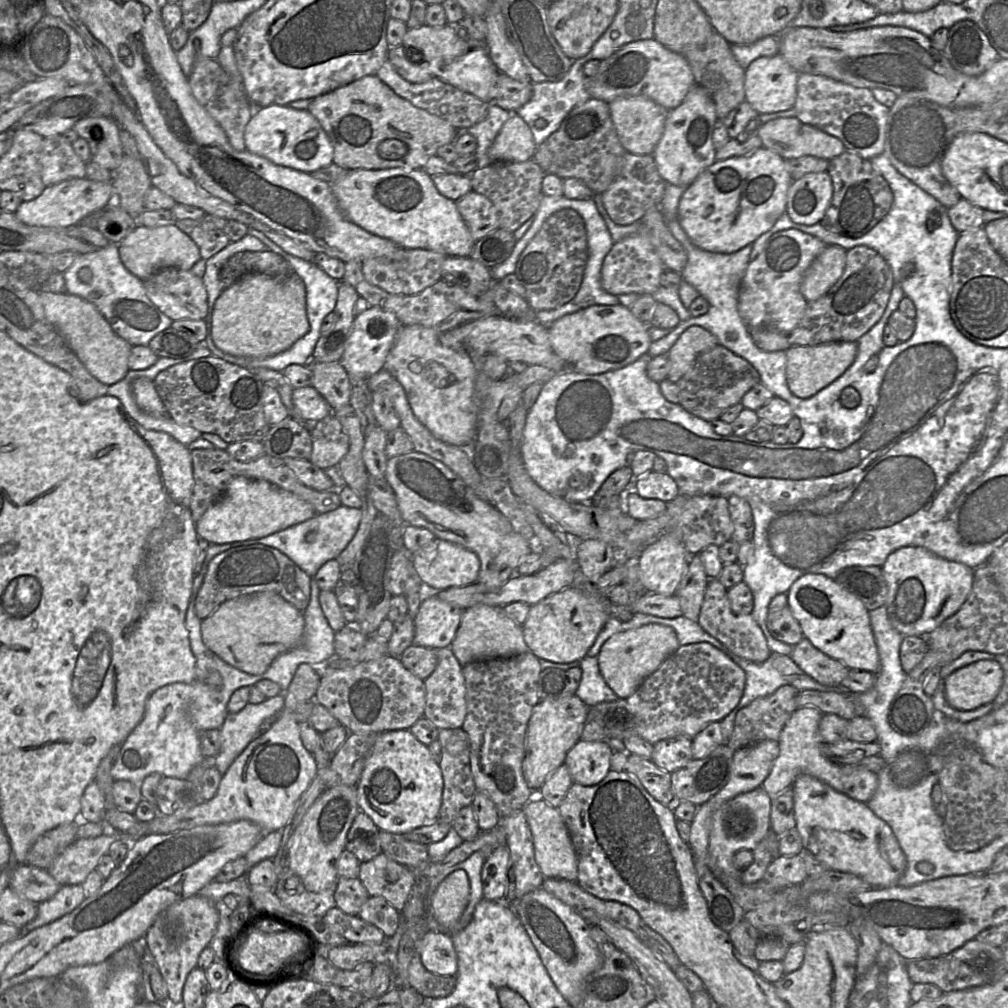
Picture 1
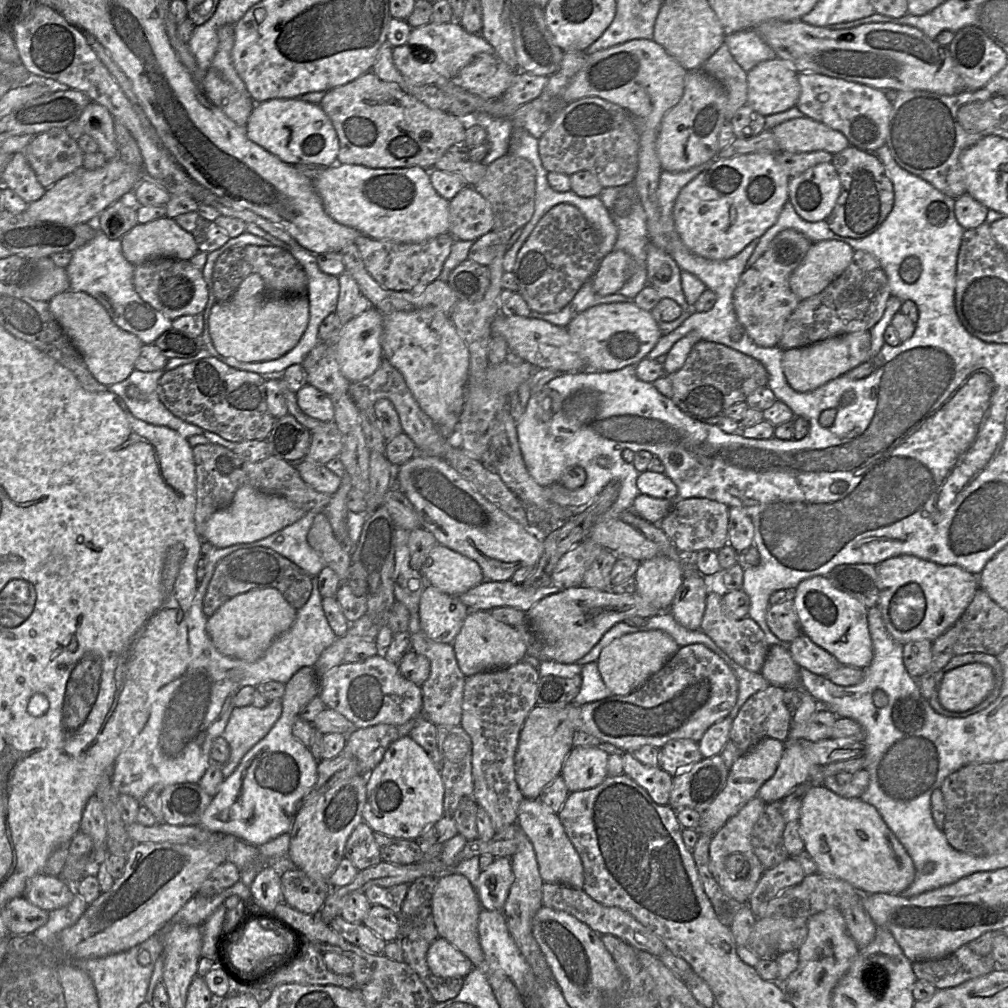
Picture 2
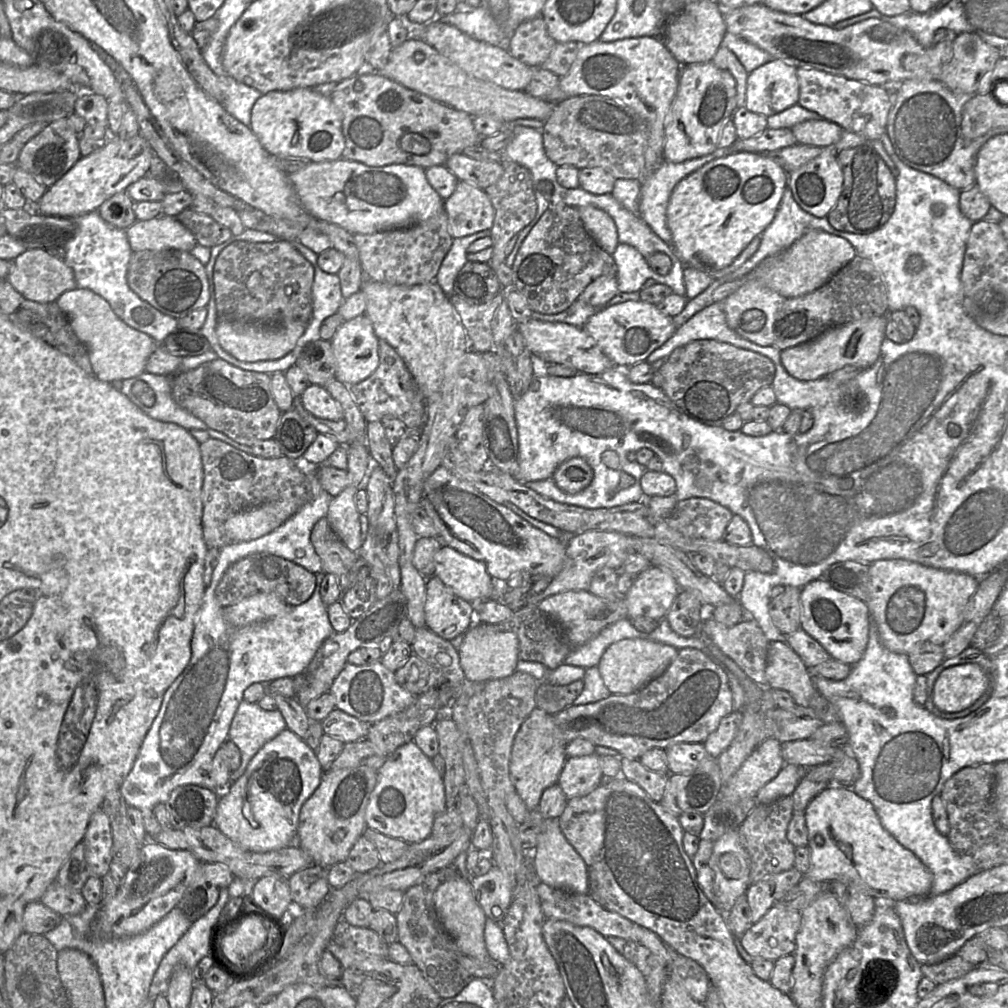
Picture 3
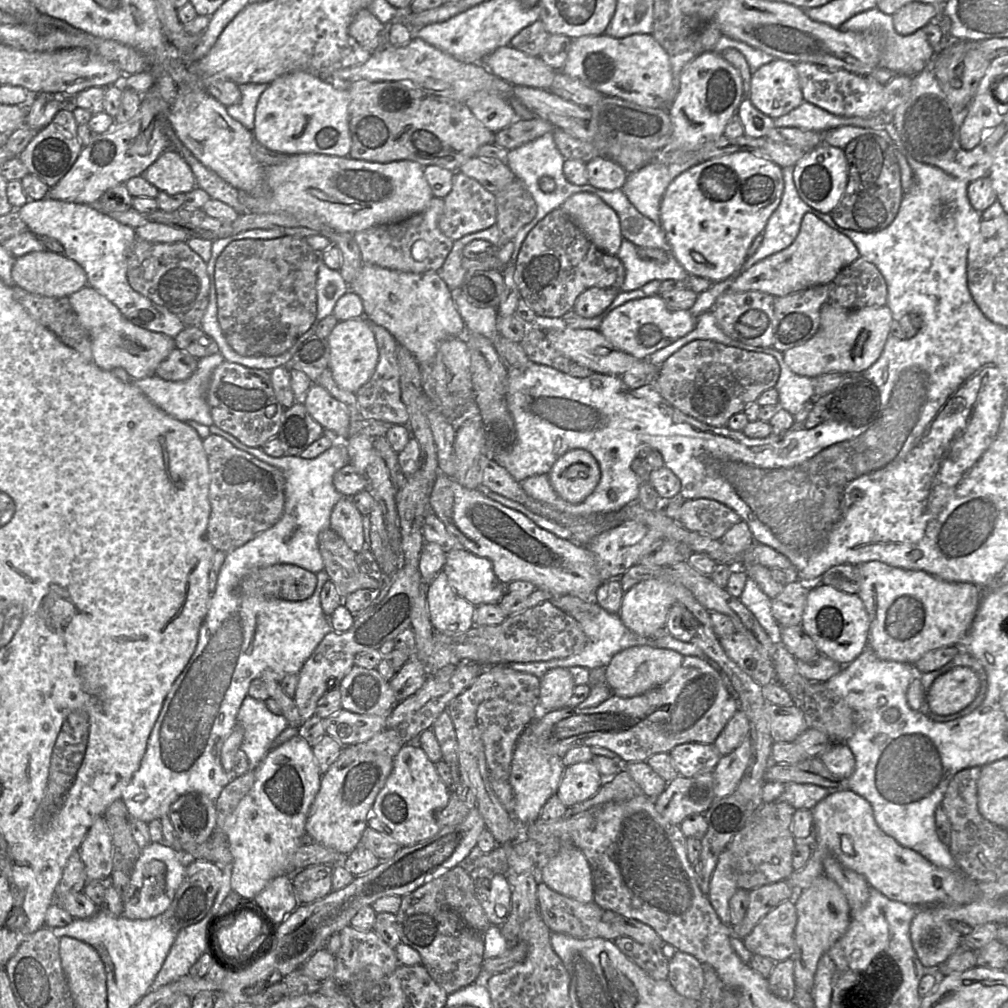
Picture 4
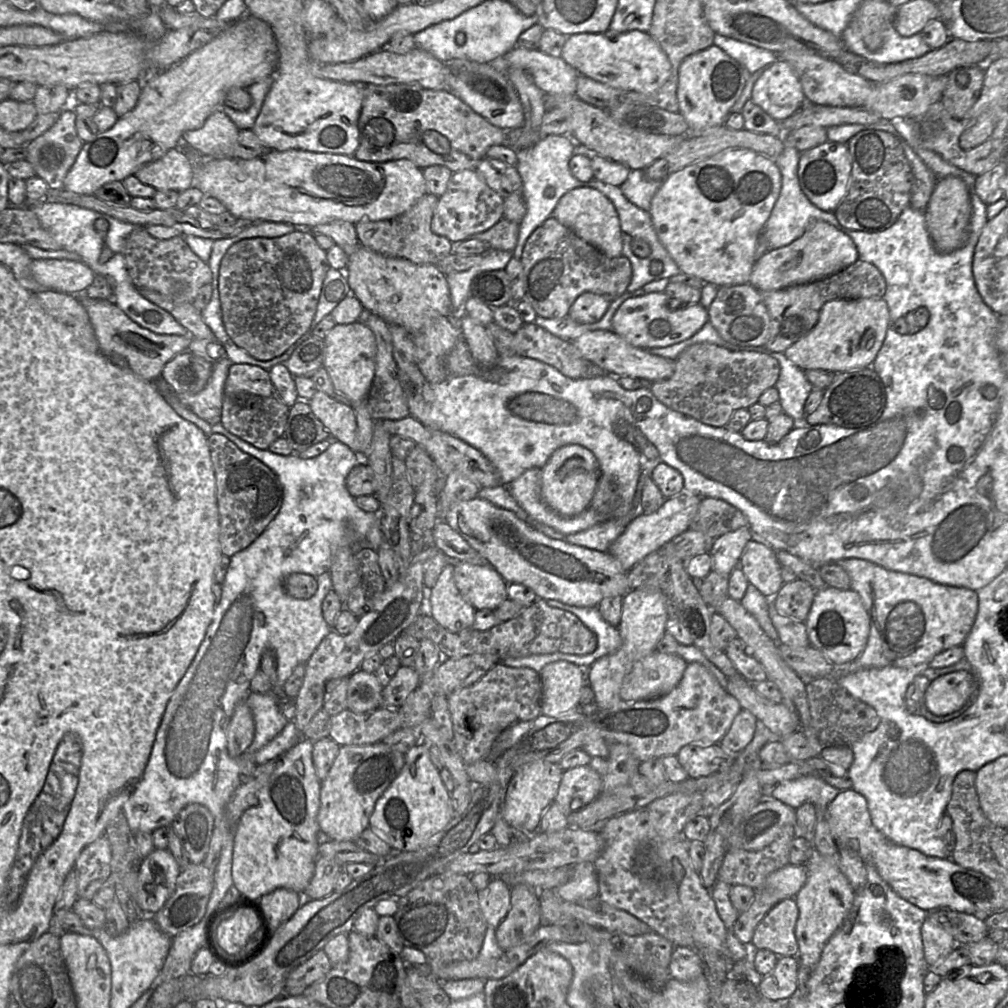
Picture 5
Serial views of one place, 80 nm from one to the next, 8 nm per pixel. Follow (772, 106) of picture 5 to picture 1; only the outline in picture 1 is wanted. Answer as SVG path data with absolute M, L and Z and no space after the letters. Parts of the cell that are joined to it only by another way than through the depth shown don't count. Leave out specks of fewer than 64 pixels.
M780 55L755 59L745 69L745 101L759 114L793 108L799 73Z

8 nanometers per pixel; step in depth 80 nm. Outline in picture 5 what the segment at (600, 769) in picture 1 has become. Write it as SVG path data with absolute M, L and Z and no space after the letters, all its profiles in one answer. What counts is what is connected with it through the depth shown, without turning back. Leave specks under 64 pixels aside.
M589 765L578 766L566 770L563 772L555 802L558 804L561 811L568 817L574 812L571 808L571 803L573 800L580 800L582 806L585 807L600 795L602 792L602 784L603 777Z

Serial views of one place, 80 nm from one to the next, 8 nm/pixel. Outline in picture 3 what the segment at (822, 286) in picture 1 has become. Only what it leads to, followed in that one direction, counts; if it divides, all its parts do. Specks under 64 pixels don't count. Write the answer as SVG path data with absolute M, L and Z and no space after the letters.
M810 230L789 248L773 256L775 265L766 273L765 285L784 298L792 298L822 287L856 256L856 251L844 238L820 230Z

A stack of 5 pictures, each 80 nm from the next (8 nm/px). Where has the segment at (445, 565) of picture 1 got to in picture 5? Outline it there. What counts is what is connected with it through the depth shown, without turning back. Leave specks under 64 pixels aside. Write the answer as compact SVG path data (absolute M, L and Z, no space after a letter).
M453 562L456 587L476 610L495 611L508 598L509 583L490 564Z

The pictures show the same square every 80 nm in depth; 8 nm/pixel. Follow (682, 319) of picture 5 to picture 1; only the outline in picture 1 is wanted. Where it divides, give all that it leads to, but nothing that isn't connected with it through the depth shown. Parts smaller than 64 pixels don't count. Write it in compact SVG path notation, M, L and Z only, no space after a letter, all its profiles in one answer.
M621 304L593 305L557 319L548 325L548 334L554 352L566 362L567 370L600 374L620 369L647 353L652 343L648 328Z

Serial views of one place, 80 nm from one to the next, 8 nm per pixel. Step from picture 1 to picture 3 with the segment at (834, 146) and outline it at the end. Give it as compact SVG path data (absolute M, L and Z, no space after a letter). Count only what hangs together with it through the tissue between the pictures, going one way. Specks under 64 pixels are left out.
M807 120L791 128L796 143L816 147L832 147L841 137L843 129L827 120Z

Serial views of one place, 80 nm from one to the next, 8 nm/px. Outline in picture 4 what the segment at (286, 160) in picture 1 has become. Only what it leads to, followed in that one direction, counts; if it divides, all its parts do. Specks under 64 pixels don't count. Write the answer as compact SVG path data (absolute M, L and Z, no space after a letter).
M295 71L278 77L261 94L255 110L255 123L252 131L254 140L274 152L297 154L320 154L349 157L351 136L349 131L349 94L345 86L334 85L316 75Z

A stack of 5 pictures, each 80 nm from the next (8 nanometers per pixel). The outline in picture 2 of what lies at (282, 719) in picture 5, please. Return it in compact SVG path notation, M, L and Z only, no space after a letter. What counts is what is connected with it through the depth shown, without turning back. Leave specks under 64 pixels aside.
M275 699L265 707L235 707L221 737L230 746L229 760L222 765L224 777L230 776L243 756L272 729L282 714L282 700Z

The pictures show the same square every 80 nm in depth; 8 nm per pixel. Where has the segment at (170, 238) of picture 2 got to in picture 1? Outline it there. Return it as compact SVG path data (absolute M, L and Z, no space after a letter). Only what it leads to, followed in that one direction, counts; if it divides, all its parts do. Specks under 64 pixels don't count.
M137 224L136 228L119 242L118 250L125 268L143 282L158 270L166 267L191 270L194 264L201 259L196 243L175 224L158 227Z

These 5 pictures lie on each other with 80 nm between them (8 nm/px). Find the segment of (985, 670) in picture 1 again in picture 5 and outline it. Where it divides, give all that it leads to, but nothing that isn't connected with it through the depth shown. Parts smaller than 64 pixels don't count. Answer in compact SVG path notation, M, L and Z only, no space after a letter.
M965 670L940 676L924 694L926 706L936 716L954 713L975 696L977 685L978 680Z

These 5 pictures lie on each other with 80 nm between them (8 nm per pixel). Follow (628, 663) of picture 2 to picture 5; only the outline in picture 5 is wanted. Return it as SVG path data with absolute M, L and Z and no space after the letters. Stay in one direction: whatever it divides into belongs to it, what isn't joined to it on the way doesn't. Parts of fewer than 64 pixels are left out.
M655 650L634 664L623 681L620 696L624 701L662 697L678 685L686 667L680 655Z

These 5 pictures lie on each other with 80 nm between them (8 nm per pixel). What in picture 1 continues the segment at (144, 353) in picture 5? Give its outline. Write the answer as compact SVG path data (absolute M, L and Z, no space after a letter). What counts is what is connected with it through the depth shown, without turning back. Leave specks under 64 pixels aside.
M42 291L39 295L46 318L92 376L109 386L126 376L132 345L115 334L108 321L92 303L66 292Z

